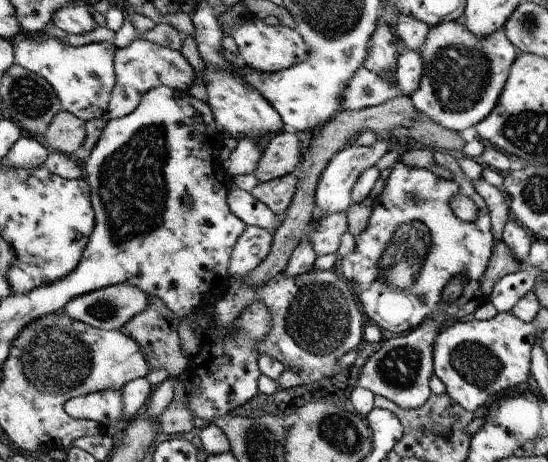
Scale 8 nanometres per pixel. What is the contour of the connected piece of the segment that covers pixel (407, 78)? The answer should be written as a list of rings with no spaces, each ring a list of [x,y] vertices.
[[[419,51],[403,52],[398,56],[392,79],[401,89],[402,95],[411,96],[419,88],[421,76],[423,76],[423,58]]]

